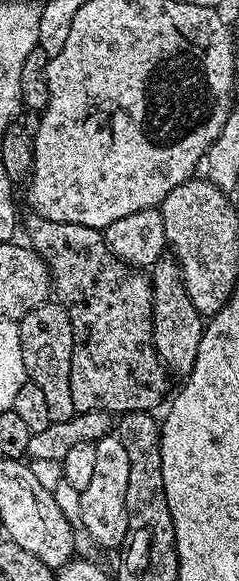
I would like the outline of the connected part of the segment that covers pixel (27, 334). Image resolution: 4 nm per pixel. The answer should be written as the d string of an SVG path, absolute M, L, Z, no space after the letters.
M49 300L34 308L24 318L19 319L20 335L22 336L22 364L28 373L28 381L38 384L42 391L52 422L61 422L76 417L74 399L70 396L70 368L72 367L72 325L70 316L59 301Z

